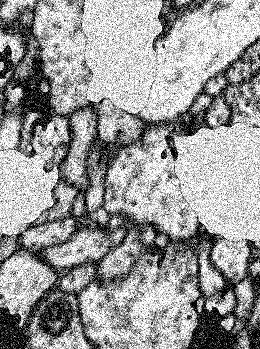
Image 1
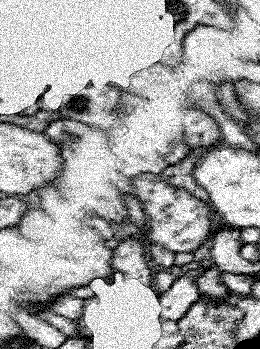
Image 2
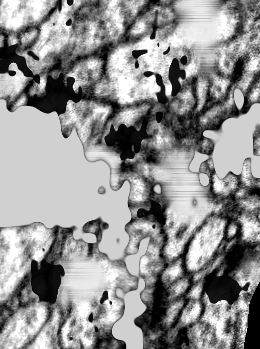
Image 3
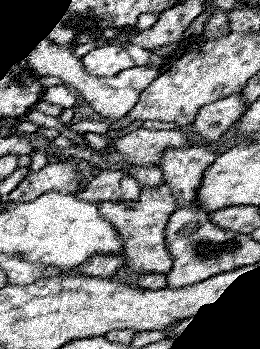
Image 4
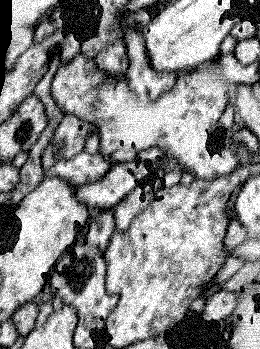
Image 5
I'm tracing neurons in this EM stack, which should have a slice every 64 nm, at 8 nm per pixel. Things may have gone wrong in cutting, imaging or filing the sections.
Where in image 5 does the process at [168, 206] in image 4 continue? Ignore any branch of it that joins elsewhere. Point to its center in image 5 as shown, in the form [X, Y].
[77, 88]

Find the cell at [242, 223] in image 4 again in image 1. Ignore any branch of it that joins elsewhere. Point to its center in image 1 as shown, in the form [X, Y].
[58, 203]

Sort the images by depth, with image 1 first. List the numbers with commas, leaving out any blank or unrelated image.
1, 5, 2, 3, 4

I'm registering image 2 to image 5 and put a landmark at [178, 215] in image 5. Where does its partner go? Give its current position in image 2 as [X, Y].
[75, 254]

